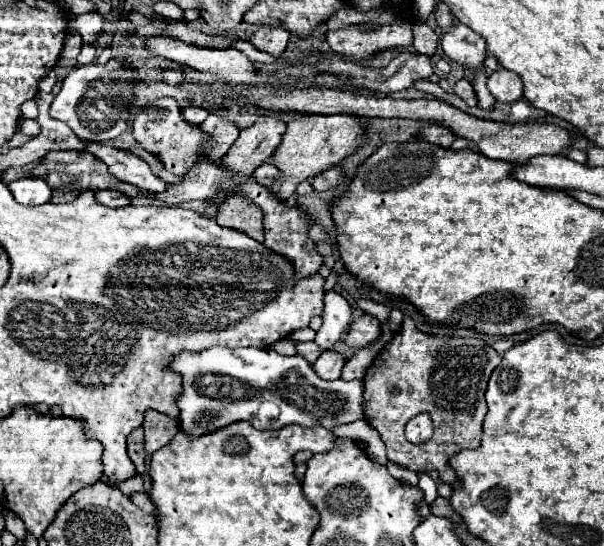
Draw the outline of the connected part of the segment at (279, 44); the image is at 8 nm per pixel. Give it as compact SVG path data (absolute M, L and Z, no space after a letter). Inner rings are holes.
M279 25L279 27L261 27L249 41L257 49L267 51L267 53L279 57L285 51L285 47L287 47L289 31L283 25Z

